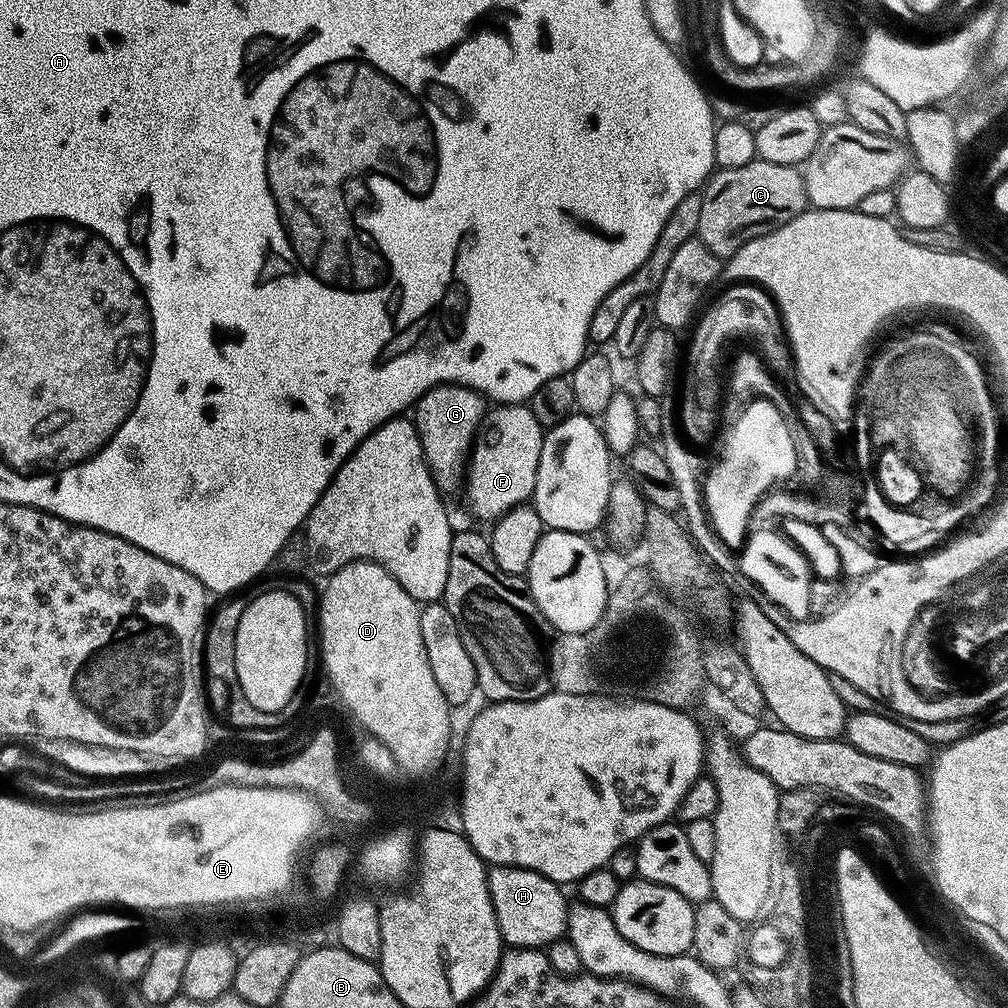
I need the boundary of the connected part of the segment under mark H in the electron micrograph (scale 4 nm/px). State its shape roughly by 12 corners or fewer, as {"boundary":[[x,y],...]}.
{"boundary":[[488,868],[505,945],[544,950],[567,933],[561,885]]}

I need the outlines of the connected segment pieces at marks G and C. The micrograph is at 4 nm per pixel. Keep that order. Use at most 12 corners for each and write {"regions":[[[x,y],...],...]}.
{"regions":[[[439,384],[414,405],[441,493],[465,483],[485,397]],[[713,171],[696,236],[727,258],[809,207],[804,173]]]}

